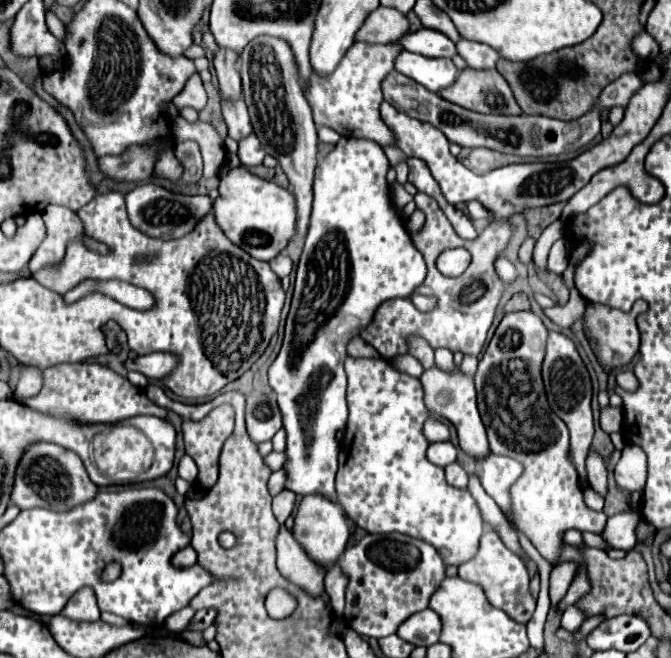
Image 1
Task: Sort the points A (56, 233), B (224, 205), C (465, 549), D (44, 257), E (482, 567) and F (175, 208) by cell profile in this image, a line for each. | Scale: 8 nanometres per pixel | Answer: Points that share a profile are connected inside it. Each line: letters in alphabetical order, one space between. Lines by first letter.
A D
B
C
E
F

